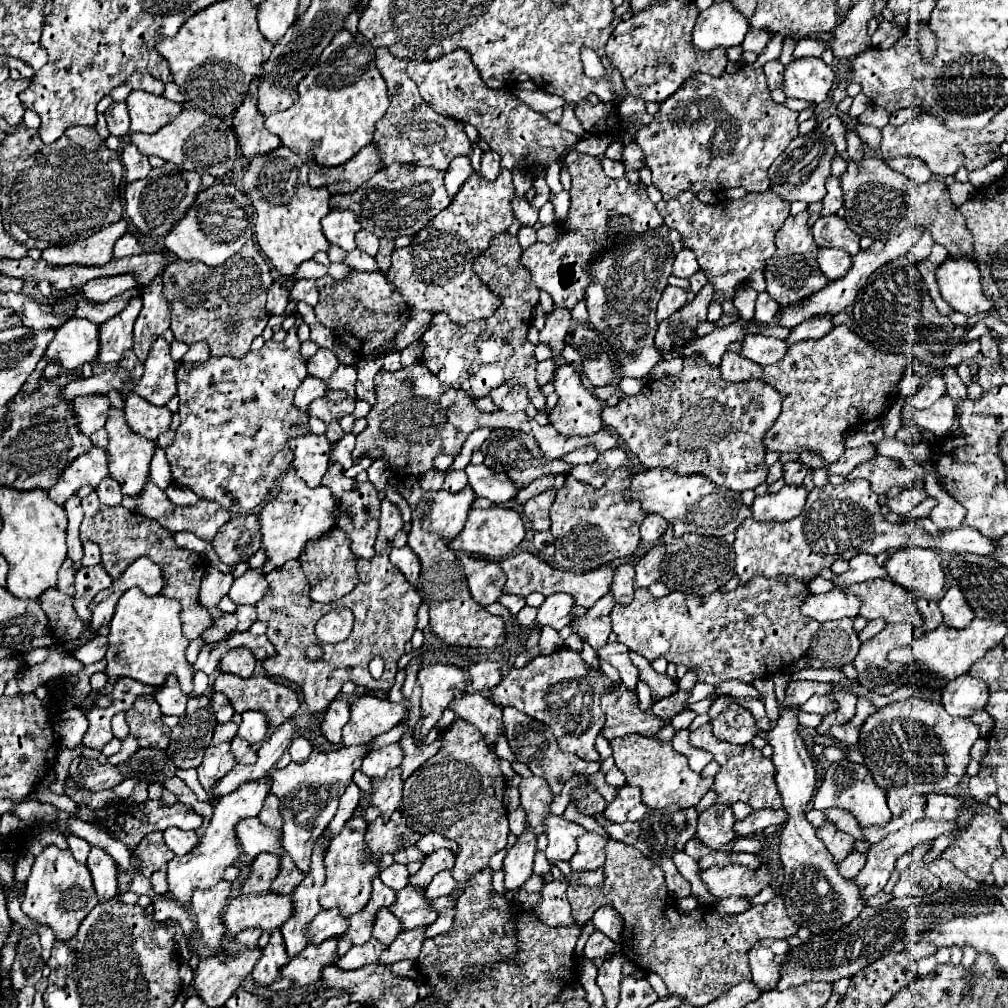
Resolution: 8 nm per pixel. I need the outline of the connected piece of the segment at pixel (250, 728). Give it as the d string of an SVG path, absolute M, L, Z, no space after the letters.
M246 710L242 714L242 724L238 728L238 736L248 740L250 744L260 744L268 734L268 718L264 712Z

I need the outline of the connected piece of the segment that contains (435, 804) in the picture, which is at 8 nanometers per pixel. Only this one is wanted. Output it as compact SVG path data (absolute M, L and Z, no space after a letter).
M458 718L444 734L440 752L404 782L400 812L412 830L420 834L438 832L444 838L454 840L458 850L462 850L462 866L456 864L452 872L458 880L458 890L452 892L454 898L460 896L470 874L482 868L482 864L486 866L486 862L506 846L508 818L502 802L504 792L506 782L498 756L490 750L476 726L462 718Z

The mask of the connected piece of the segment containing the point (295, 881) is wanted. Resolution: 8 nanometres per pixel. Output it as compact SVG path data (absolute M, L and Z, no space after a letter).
M284 854L282 856L282 870L276 876L276 880L272 882L270 892L276 892L276 894L292 894L292 890L302 882L302 878L304 878L304 874L300 874L300 870L296 870L294 862L288 860L288 856Z

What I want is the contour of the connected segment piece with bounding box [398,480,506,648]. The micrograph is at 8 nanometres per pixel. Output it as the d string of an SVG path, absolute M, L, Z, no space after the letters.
M402 480L398 492L406 498L412 508L412 530L408 536L408 546L418 554L422 572L416 590L422 600L430 606L430 628L450 646L472 646L472 648L496 648L506 642L506 624L502 618L490 614L484 606L472 600L464 568L458 556L448 548L448 540L458 536L464 528L466 516L476 500L470 486L452 494L446 490L426 492L420 488L418 480Z

